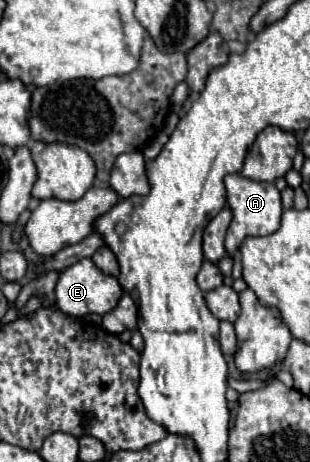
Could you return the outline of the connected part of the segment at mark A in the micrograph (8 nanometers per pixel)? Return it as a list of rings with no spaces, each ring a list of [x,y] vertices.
[[[241,173],[227,175],[225,177],[225,189],[227,189],[227,203],[233,211],[233,221],[227,229],[225,249],[233,257],[235,253],[239,253],[239,247],[247,237],[269,235],[279,227],[283,205],[281,205],[281,193],[277,191],[277,187],[273,183],[249,181],[247,177],[241,177]]]

